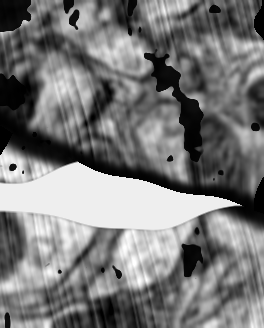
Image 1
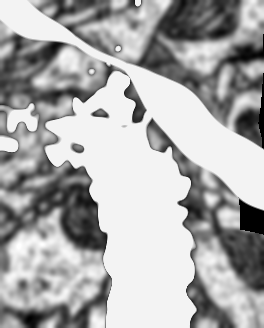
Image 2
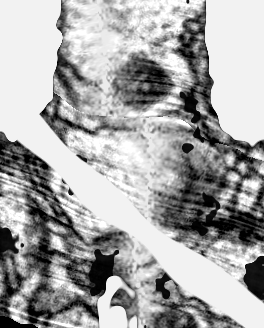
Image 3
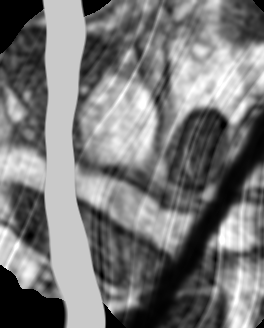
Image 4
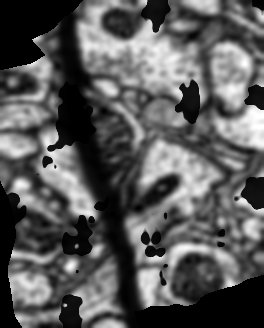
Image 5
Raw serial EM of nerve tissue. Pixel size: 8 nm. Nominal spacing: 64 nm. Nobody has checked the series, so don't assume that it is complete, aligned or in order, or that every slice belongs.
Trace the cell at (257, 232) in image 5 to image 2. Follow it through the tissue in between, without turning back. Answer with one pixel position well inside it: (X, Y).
(226, 77)

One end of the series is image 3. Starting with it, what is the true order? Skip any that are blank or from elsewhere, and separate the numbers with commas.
3, 1, 4, 2, 5

